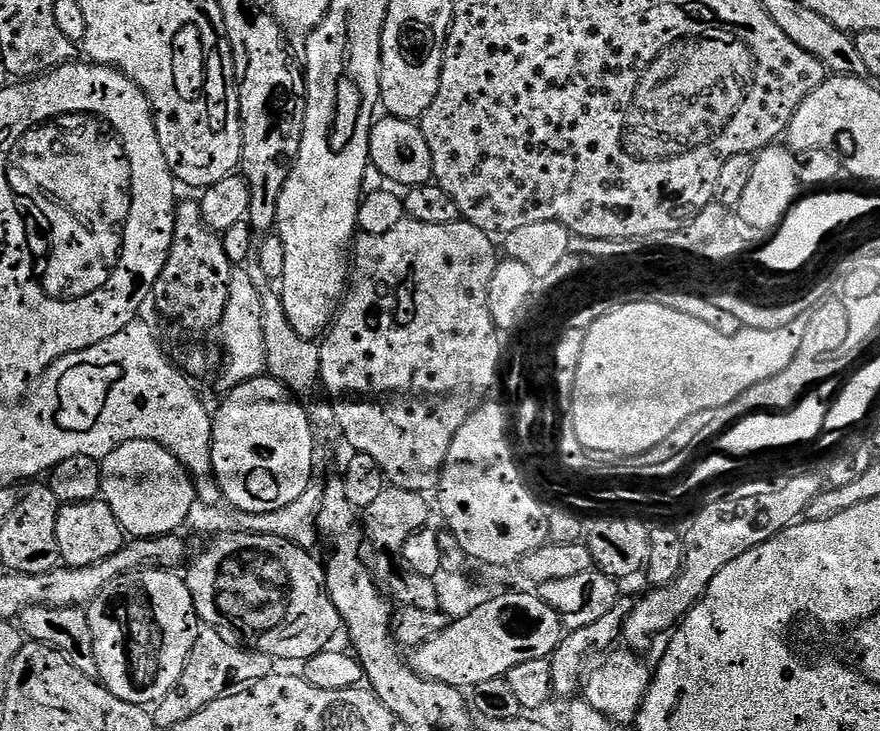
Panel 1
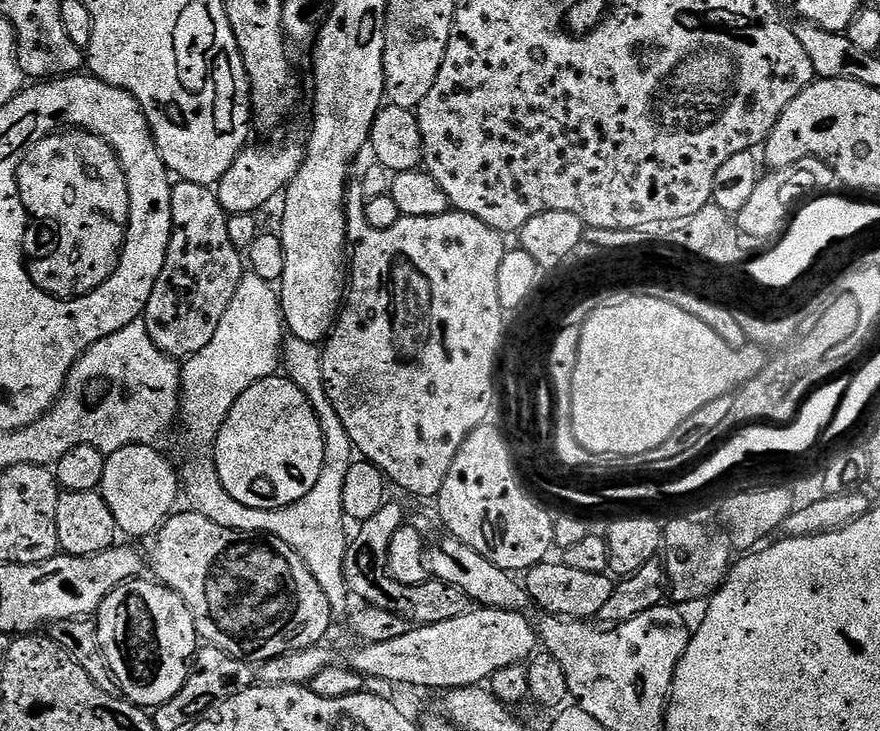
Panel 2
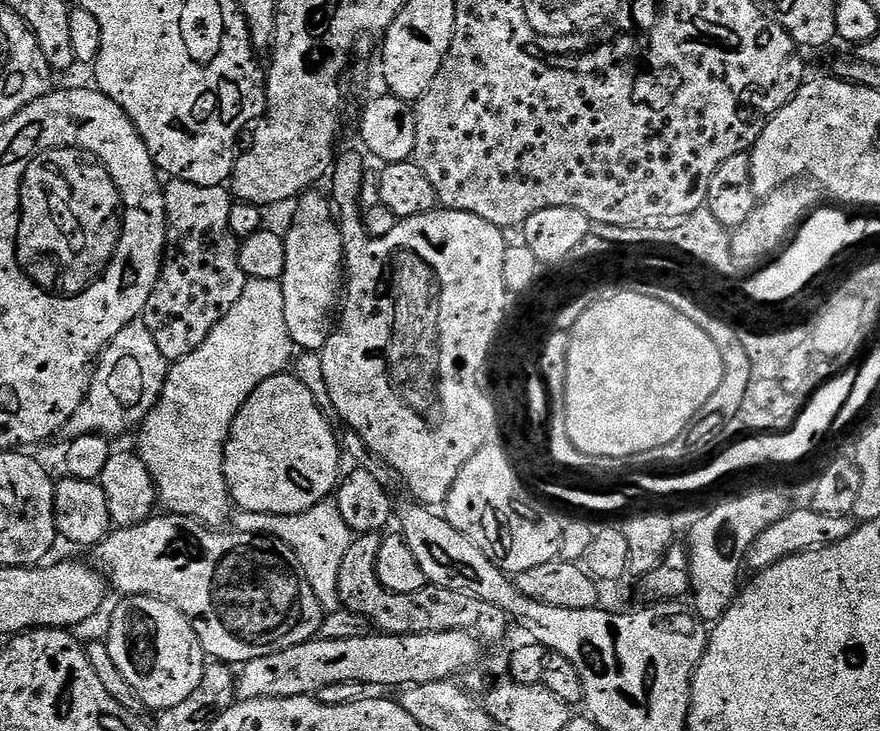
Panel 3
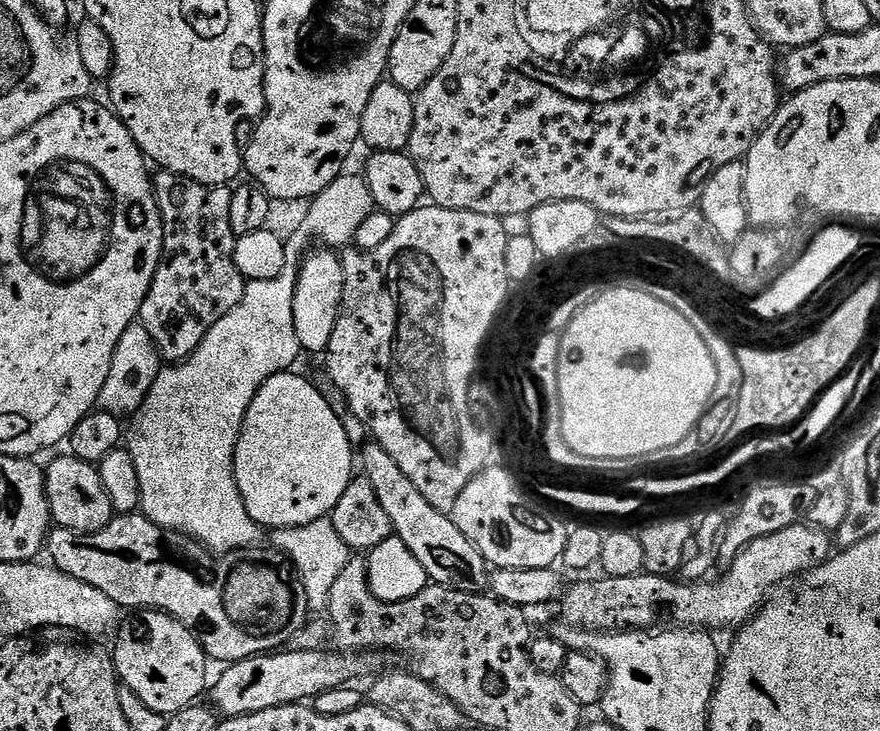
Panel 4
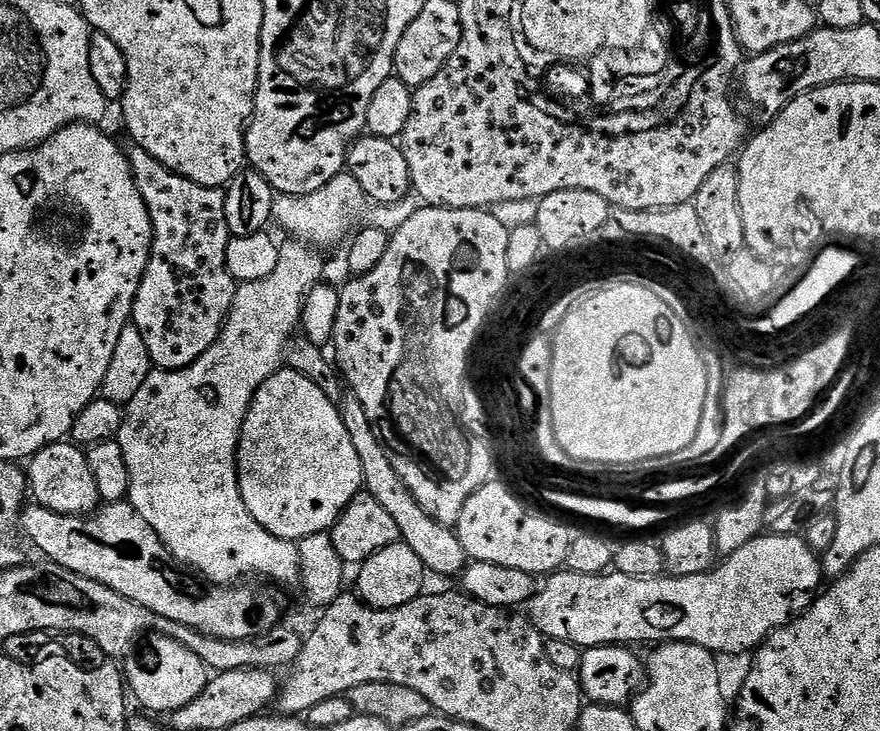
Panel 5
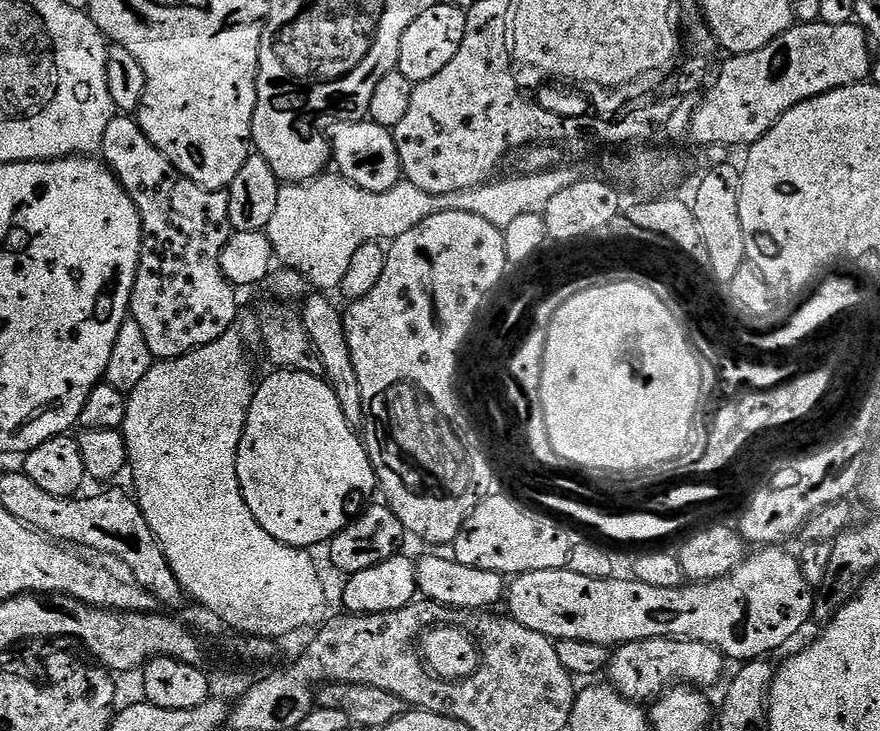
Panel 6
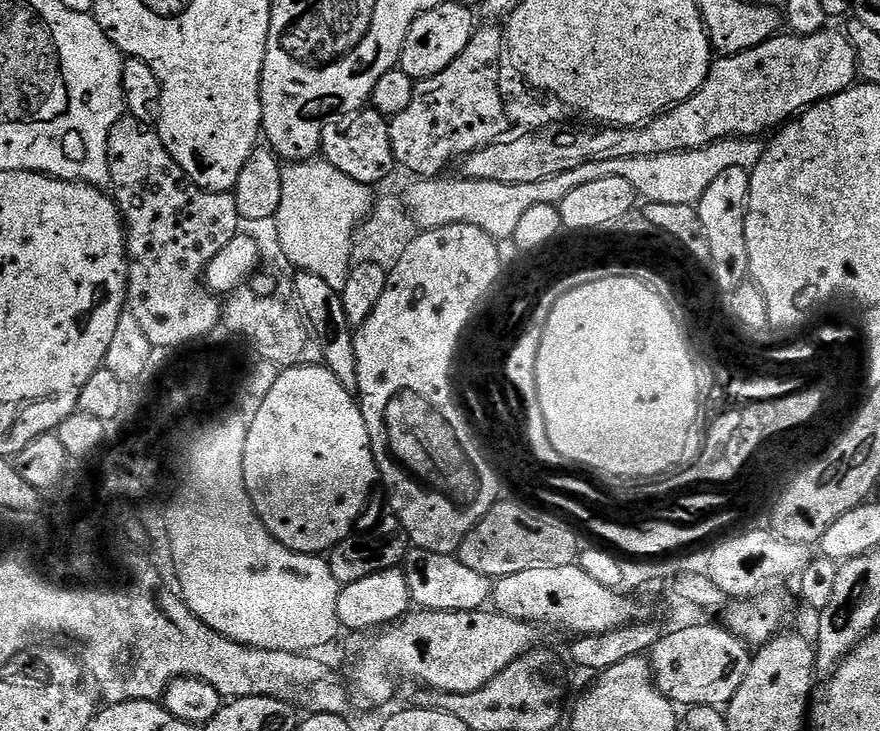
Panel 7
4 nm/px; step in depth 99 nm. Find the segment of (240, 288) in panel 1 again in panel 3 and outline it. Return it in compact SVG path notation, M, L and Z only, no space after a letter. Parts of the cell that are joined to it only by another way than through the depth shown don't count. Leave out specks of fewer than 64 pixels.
M249 280L247 286L242 290L241 296L238 297L238 302L234 302L234 306L230 306L227 314L214 326L214 330L210 330L210 334L206 334L206 342L202 342L202 346L198 346L198 350L194 350L193 353L175 361L169 367L168 377L160 391L160 400L153 406L150 414L142 421L138 429L140 437L137 438L134 448L140 457L140 461L146 466L146 470L150 470L152 481L156 483L156 498L159 507L165 513L174 516L189 516L192 520L198 520L205 526L224 526L229 523L230 497L226 474L224 473L224 447L228 441L230 426L234 422L234 418L238 418L238 410L242 410L246 398L250 398L250 394L254 390L258 390L258 386L262 386L262 382L266 382L266 378L281 375L287 369L284 367L287 364L289 367L293 360L294 345L290 338L290 330L286 330L286 298L282 298L280 282L278 280Z

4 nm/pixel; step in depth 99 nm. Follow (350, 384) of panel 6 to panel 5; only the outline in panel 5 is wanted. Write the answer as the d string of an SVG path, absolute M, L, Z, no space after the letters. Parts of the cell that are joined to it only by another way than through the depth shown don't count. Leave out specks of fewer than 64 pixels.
M345 395L340 405L340 417L350 434L350 442L354 442L354 450L358 454L358 462L362 462L362 474L364 475L363 491L369 492L374 498L378 498L378 503L393 516L394 522L398 522L401 541L408 544L410 550L414 550L414 554L418 554L418 558L422 558L425 569L431 575L433 572L436 576L459 577L469 563L467 554L462 550L462 542L456 537L455 531L449 525L439 524L437 520L430 518L430 514L426 514L426 510L422 510L422 506L418 506L412 490L406 486L404 479L396 472L393 457L388 449L384 447L384 442L381 440L379 432L376 431L376 428L370 422L362 402L358 402L356 396Z

